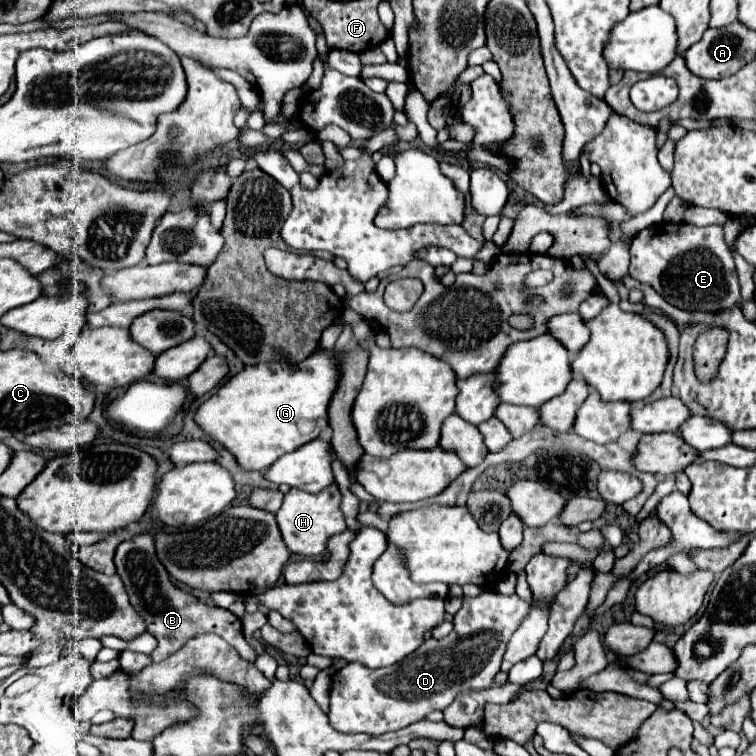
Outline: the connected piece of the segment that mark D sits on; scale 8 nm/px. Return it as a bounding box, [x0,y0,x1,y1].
[328,592,530,734]

